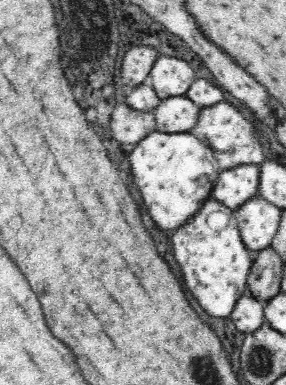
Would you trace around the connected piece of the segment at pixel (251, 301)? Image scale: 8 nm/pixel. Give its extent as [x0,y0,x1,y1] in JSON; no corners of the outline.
[230,293,267,334]

